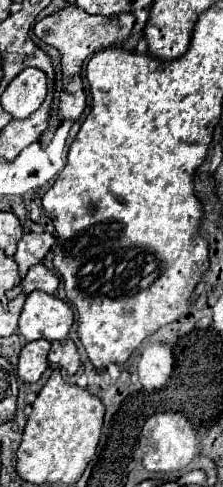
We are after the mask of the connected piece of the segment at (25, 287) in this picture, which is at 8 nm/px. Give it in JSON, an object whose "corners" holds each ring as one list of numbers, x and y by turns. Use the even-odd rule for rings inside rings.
{"corners":[[42,263,40,265,34,265,30,271,28,271,28,275,22,279,22,283,20,283,20,291,22,293,32,293,32,291,44,291,44,293,54,293,56,289,58,289,58,277,50,271,50,269,46,269]]}

